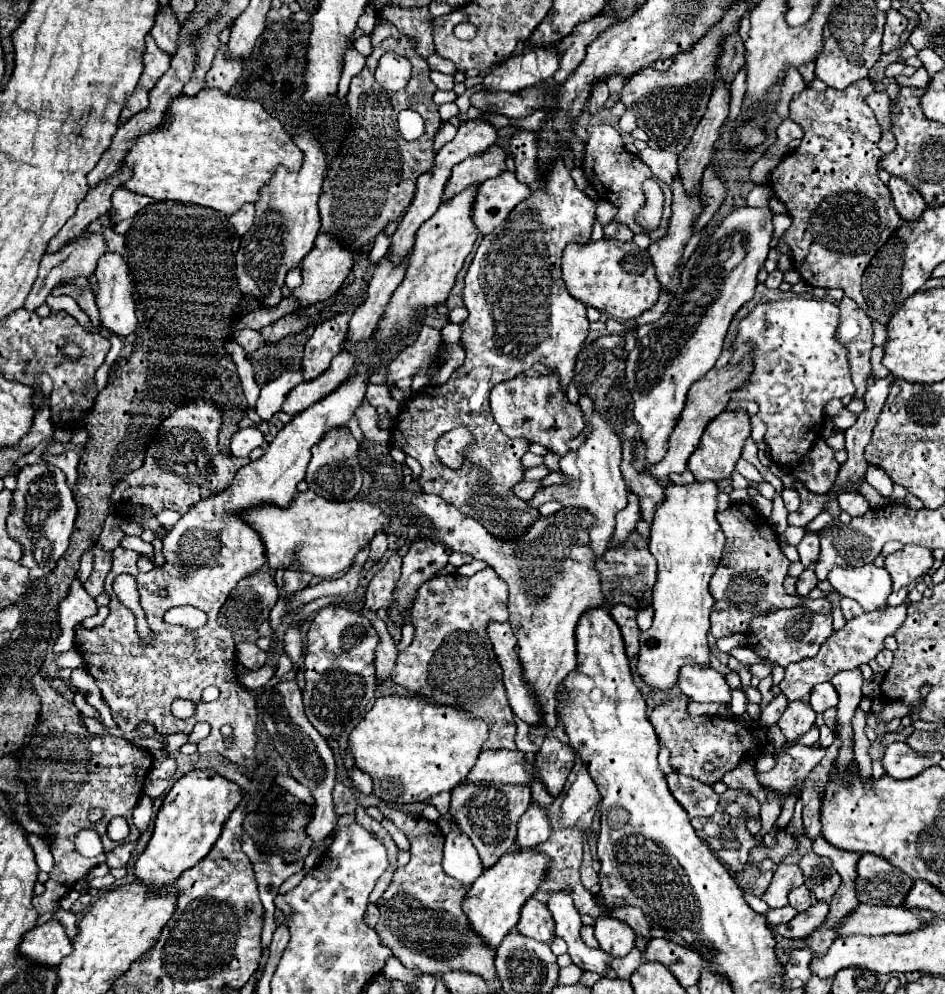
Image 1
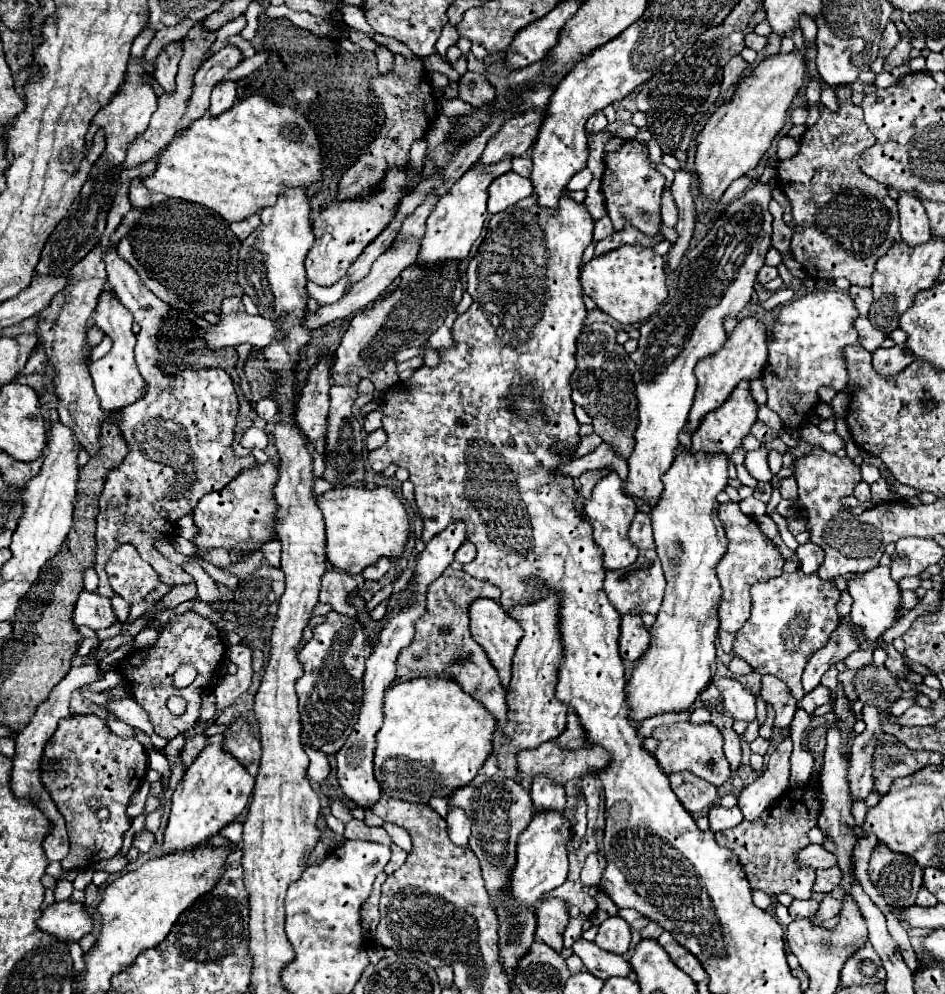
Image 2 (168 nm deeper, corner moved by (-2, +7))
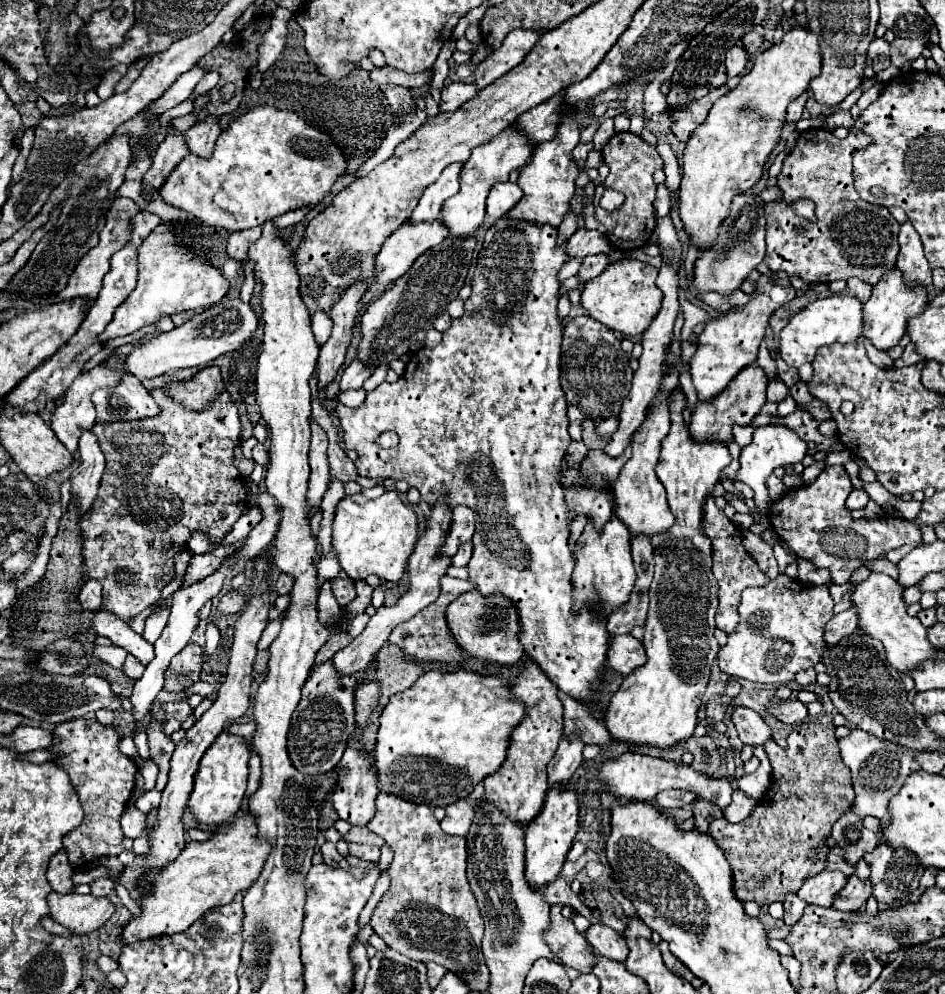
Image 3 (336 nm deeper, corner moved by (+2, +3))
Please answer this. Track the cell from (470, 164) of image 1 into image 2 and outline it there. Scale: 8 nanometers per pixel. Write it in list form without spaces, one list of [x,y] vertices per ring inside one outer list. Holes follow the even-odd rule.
[[[528,110],[524,116],[516,116],[504,122],[500,132],[492,136],[486,144],[486,150],[478,164],[494,164],[504,160],[506,156],[522,156],[530,144],[534,142],[538,128],[542,124],[542,112],[540,110]]]

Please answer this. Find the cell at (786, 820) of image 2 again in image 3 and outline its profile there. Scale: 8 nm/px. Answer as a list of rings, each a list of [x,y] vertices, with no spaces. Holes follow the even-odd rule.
[[[828,714],[806,718],[788,736],[788,748],[780,748],[774,740],[766,744],[766,754],[772,764],[772,786],[760,798],[754,812],[738,822],[730,824],[720,818],[708,828],[708,836],[714,838],[718,848],[726,852],[726,860],[732,868],[732,890],[740,902],[756,902],[760,906],[782,902],[786,894],[798,892],[810,876],[820,874],[826,868],[828,844],[826,838],[832,832],[834,822],[854,804],[854,790],[850,784],[850,770],[842,764],[838,752],[838,740],[834,736],[834,724]]]

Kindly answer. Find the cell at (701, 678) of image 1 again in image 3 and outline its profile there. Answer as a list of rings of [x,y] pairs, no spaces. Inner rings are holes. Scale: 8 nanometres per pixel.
[[[736,708],[732,720],[738,728],[738,736],[746,746],[764,746],[772,738],[770,726],[750,708]]]

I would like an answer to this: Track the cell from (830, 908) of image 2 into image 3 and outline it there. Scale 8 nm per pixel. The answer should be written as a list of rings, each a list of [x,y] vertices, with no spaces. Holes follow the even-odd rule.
[[[856,874],[848,878],[846,888],[842,890],[842,896],[838,896],[838,900],[834,900],[834,908],[842,910],[842,912],[856,912],[860,910],[866,900],[872,896],[872,882],[870,878],[860,880]]]

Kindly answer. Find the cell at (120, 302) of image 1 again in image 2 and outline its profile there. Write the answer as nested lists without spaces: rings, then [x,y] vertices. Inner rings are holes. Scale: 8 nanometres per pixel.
[[[108,288],[98,298],[98,308],[94,310],[94,324],[114,340],[112,350],[104,358],[90,362],[90,374],[94,380],[96,394],[100,398],[100,406],[104,412],[112,412],[112,410],[124,408],[128,404],[134,404],[146,392],[146,382],[140,376],[136,362],[134,362],[134,346],[136,346],[136,334],[132,332],[134,318],[132,318],[132,312],[118,302],[116,292],[112,288]]]

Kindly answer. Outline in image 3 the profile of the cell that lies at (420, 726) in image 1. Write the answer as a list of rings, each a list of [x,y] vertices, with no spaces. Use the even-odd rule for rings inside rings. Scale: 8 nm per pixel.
[[[442,668],[428,670],[408,690],[400,692],[400,694],[394,694],[390,698],[388,706],[384,708],[382,716],[380,716],[378,744],[376,744],[376,750],[374,750],[374,764],[376,764],[376,772],[378,772],[378,782],[380,782],[382,790],[386,790],[390,794],[396,794],[396,796],[402,796],[404,800],[410,800],[414,804],[426,804],[430,808],[448,806],[448,804],[458,800],[458,794],[460,794],[460,798],[466,798],[468,794],[472,794],[476,784],[480,784],[486,776],[494,774],[502,766],[502,762],[506,760],[508,746],[510,746],[510,734],[522,718],[524,718],[524,704],[512,694],[512,690],[506,686],[506,682],[500,676],[482,674],[482,672],[474,672],[474,670],[466,670],[466,668],[458,668],[456,672],[454,670],[442,670]]]

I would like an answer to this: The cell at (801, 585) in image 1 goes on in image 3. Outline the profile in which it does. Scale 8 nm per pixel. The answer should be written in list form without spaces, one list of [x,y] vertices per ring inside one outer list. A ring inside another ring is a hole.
[[[786,574],[778,576],[776,580],[768,582],[762,588],[746,588],[742,592],[742,602],[738,606],[740,622],[738,622],[736,630],[728,634],[728,644],[722,646],[718,652],[720,672],[734,676],[734,678],[762,682],[762,684],[774,684],[774,686],[792,682],[796,672],[812,668],[820,662],[822,652],[826,648],[824,626],[834,616],[832,606],[834,604],[832,604],[828,586],[804,586],[802,582],[792,580]]]

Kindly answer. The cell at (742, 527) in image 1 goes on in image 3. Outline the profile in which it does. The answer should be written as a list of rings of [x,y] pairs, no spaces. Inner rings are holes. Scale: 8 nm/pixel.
[[[706,496],[704,502],[704,518],[702,518],[702,528],[706,532],[706,536],[710,536],[712,540],[712,572],[718,580],[718,612],[716,612],[716,626],[724,632],[732,632],[738,624],[738,604],[740,604],[740,594],[744,588],[748,586],[764,586],[770,582],[770,578],[758,568],[758,564],[752,560],[752,556],[744,550],[742,546],[742,536],[740,530],[724,516],[722,510],[718,510],[718,506],[714,504],[714,496]]]

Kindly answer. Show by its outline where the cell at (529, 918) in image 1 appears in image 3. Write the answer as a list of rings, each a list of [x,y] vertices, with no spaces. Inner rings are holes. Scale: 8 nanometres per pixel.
[[[552,904],[550,914],[552,914],[552,924],[546,930],[546,944],[550,946],[550,950],[556,956],[562,958],[562,962],[566,966],[576,968],[582,974],[588,974],[596,962],[596,956],[594,956],[590,944],[586,942],[584,934],[580,934],[574,928],[572,920],[562,916],[560,904]]]

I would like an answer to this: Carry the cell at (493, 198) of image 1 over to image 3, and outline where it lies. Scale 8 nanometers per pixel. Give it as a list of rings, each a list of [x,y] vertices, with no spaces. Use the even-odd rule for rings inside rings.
[[[498,182],[492,186],[486,200],[486,214],[494,220],[506,216],[522,198],[522,190],[512,182]]]

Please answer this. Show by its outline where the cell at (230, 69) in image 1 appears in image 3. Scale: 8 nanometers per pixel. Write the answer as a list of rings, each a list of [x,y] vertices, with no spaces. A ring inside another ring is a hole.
[[[208,116],[206,122],[198,122],[188,132],[184,132],[184,142],[192,154],[196,152],[196,156],[210,158],[218,136],[220,136],[220,124],[214,116]]]

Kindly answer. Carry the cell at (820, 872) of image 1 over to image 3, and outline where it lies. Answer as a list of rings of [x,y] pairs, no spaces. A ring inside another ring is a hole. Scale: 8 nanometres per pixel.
[[[826,870],[826,872],[820,872],[818,876],[812,876],[810,880],[806,880],[806,884],[800,888],[798,896],[808,904],[830,908],[834,898],[838,896],[838,892],[844,888],[846,880],[848,878],[842,872]]]

